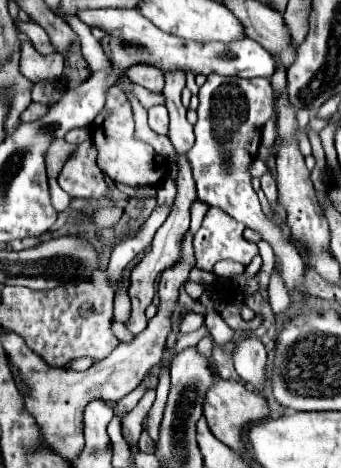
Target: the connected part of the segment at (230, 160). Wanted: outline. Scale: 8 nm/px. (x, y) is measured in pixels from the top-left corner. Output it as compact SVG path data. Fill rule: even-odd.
M208 75L206 83L198 93L198 123L194 125L196 143L188 153L188 161L194 173L198 199L210 207L224 209L236 221L242 221L246 227L258 231L264 241L268 241L278 257L280 273L286 287L292 293L292 301L302 301L304 293L300 291L304 263L296 253L290 239L284 239L280 233L280 225L276 225L270 217L262 217L258 195L252 193L252 177L250 165L256 159L262 141L262 127L272 117L272 87L268 79L240 79L240 77L222 77ZM200 129L200 131L198 131ZM226 143L234 143L234 149L228 151ZM248 185L248 187L246 187Z

